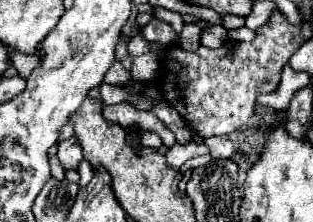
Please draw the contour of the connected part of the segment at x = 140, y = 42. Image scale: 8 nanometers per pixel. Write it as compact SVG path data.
M136 34L136 36L132 36L130 42L128 42L128 52L130 52L130 56L146 54L146 52L148 52L148 42L146 42L140 34Z

